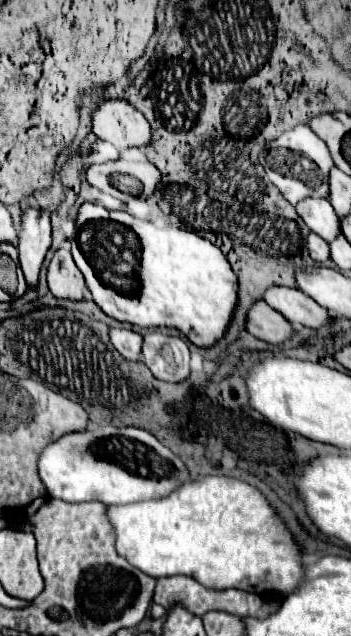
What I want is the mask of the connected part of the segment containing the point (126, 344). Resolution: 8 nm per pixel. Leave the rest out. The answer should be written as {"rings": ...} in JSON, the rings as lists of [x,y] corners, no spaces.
{"rings":[[[114,328],[110,332],[110,340],[126,360],[132,360],[132,362],[140,360],[140,352],[142,352],[142,336],[140,334],[126,330],[126,328]]]}

